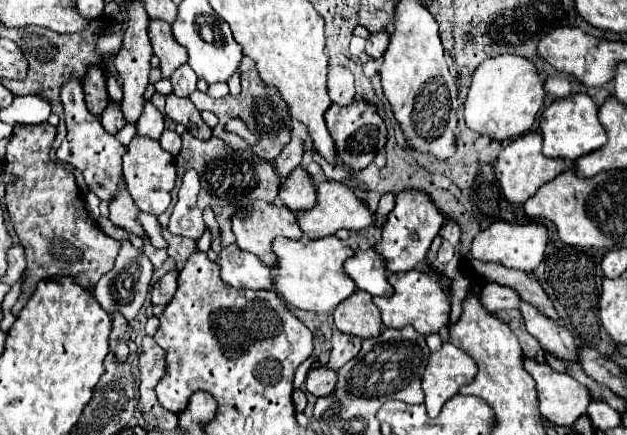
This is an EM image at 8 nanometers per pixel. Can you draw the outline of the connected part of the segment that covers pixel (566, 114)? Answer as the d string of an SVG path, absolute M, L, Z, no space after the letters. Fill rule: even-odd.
M571 94L567 98L555 100L549 108L545 108L541 114L541 132L543 154L551 158L577 160L607 144L607 132L597 118L597 104L587 94Z

